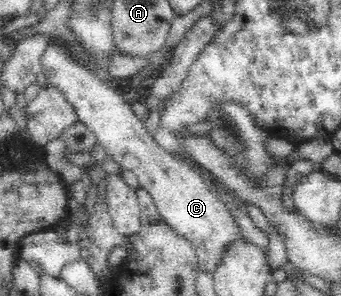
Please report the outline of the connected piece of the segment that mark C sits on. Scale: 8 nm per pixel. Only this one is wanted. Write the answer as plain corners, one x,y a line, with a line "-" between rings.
56,44
46,48
40,58
40,67
48,82
58,86
66,95
67,101
75,106
78,121
88,125
110,160
136,174
139,187
144,188
154,199
166,223
192,245
199,272
213,273
234,242
246,242
232,213
211,192
199,173
164,151
154,137
144,130
144,124
133,113
133,108
124,104
122,96
110,88
106,80
78,62
73,62
68,52

